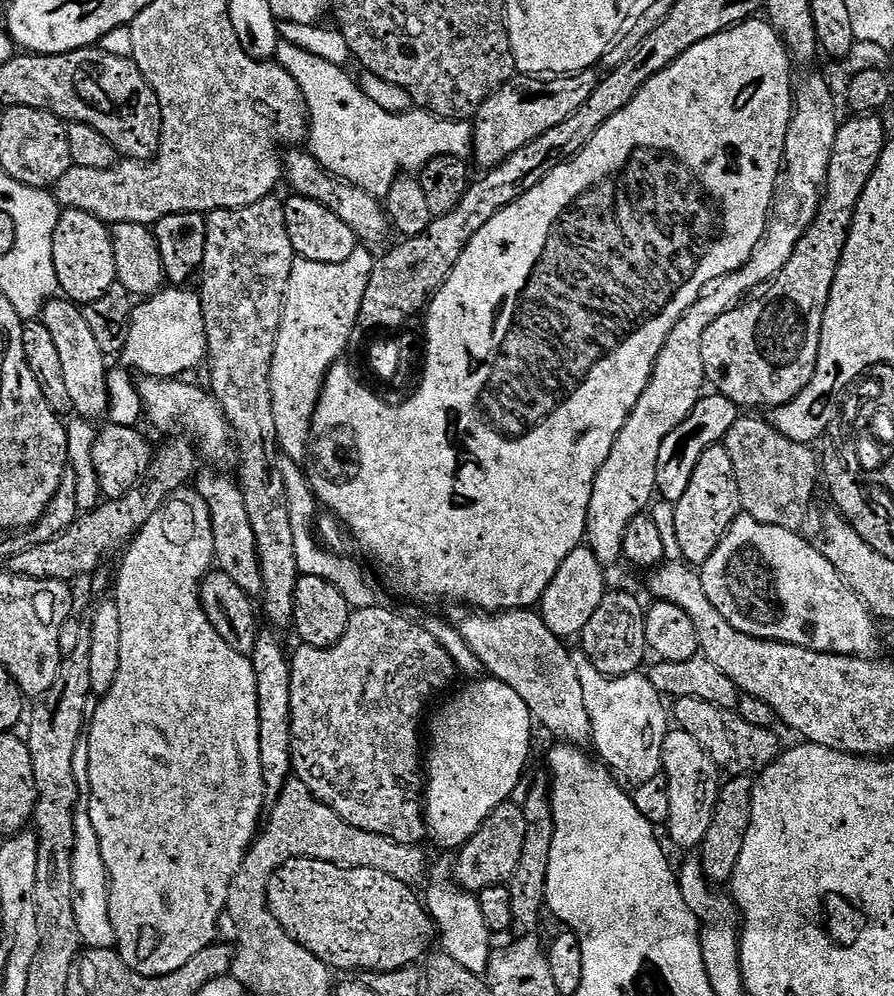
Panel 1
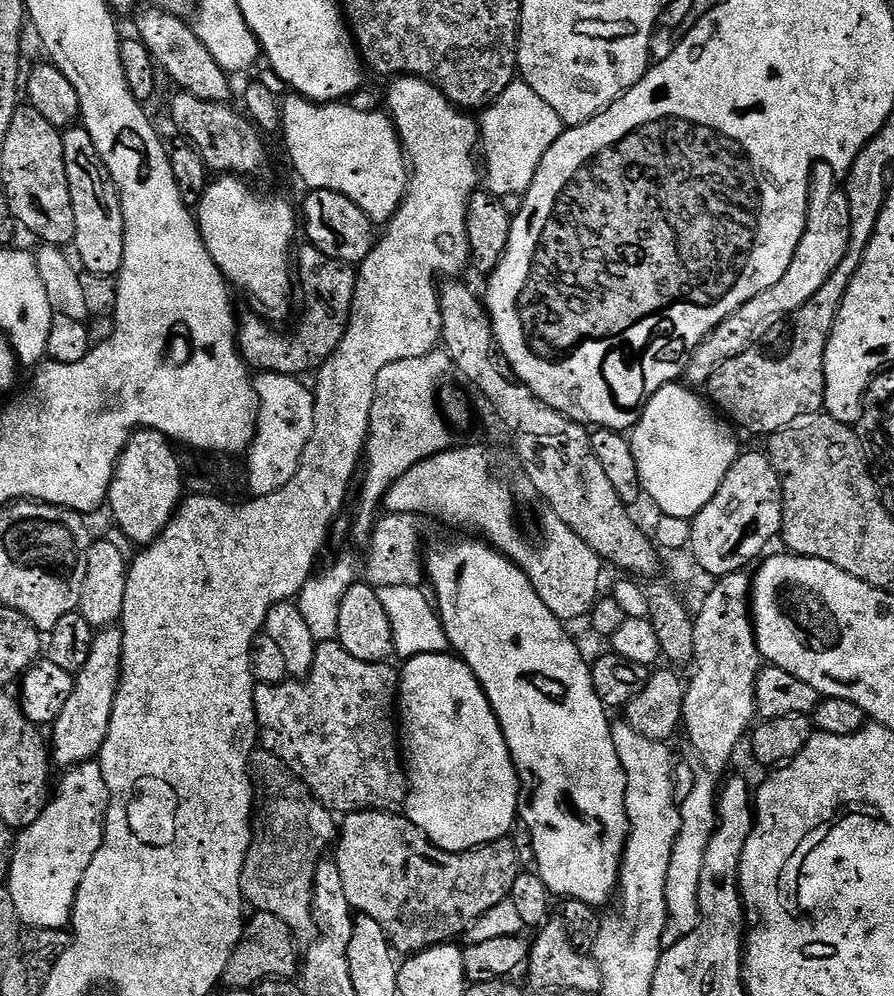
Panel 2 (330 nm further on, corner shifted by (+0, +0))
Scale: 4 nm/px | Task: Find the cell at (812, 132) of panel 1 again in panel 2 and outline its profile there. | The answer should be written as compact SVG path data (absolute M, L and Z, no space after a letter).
M818 163L812 167L812 177L810 178L810 194L808 195L808 221L806 230L802 234L802 242L798 242L798 250L794 250L794 258L790 258L790 266L770 290L762 290L750 302L746 302L732 316L728 316L720 323L716 329L692 351L692 357L688 363L686 380L689 385L707 385L708 379L730 358L738 358L749 348L753 342L765 330L773 324L783 320L785 316L792 315L838 270L838 262L846 258L848 253L848 243L850 242L850 206L848 205L848 195L844 192L844 185L841 177L829 164Z

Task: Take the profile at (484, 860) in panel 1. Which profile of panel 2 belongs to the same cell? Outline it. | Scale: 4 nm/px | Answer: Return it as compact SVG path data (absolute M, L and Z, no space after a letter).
M349 812L339 821L338 839L334 844L334 859L338 866L338 874L342 874L342 886L346 890L346 902L350 902L353 913L361 916L374 918L378 926L388 935L388 943L392 945L397 953L415 954L422 952L426 948L432 948L435 944L447 944L455 941L455 936L463 937L468 931L468 927L486 910L494 910L502 901L509 899L512 895L514 878L518 878L522 871L522 865L518 860L518 854L515 853L515 842L512 838L495 840L489 844L483 844L480 848L472 848L468 852L447 852L429 842L418 826L408 820L407 815L397 814L395 812Z

